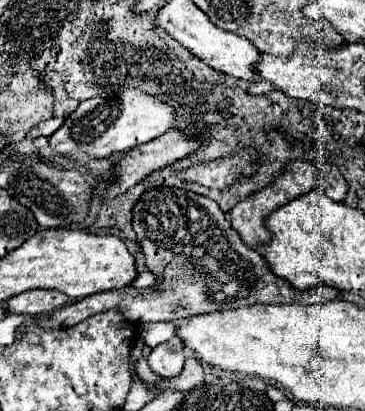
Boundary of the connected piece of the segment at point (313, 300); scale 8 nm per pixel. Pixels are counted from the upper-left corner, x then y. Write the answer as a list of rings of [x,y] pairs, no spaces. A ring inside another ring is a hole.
[[[155,188],[143,194],[143,198],[135,204],[133,210],[133,230],[137,232],[137,240],[143,248],[145,256],[155,256],[157,266],[163,266],[163,272],[155,266],[157,282],[151,288],[137,290],[133,286],[121,288],[121,290],[111,290],[95,296],[81,298],[75,302],[75,306],[65,306],[63,310],[55,310],[55,314],[49,314],[47,320],[37,322],[41,328],[67,328],[83,322],[85,318],[105,312],[105,310],[117,310],[123,314],[125,320],[129,322],[169,322],[169,320],[181,320],[181,318],[191,318],[197,314],[211,314],[211,312],[221,312],[221,310],[235,310],[243,306],[253,306],[253,304],[321,304],[327,300],[335,300],[339,290],[331,290],[327,286],[311,288],[311,290],[293,290],[289,282],[283,278],[271,274],[271,268],[267,266],[267,260],[237,236],[237,232],[231,228],[229,220],[223,216],[221,208],[205,196],[199,196],[195,192],[179,190],[179,188]]]

